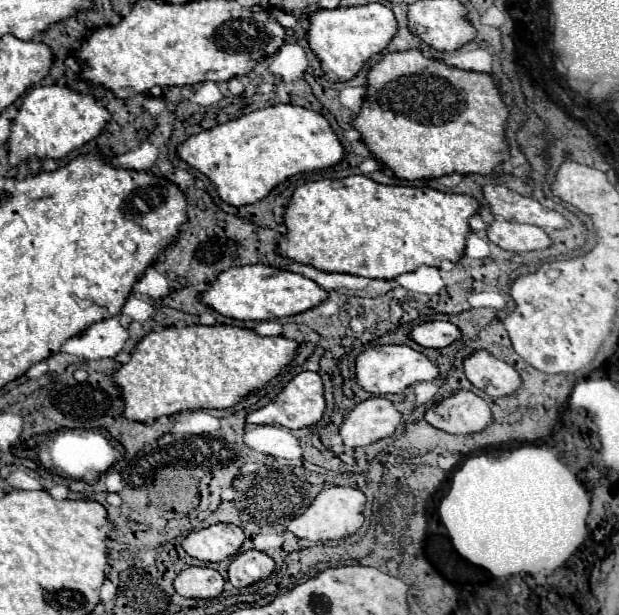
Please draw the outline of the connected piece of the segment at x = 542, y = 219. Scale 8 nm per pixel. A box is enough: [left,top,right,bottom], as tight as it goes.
[483,186,569,230]

